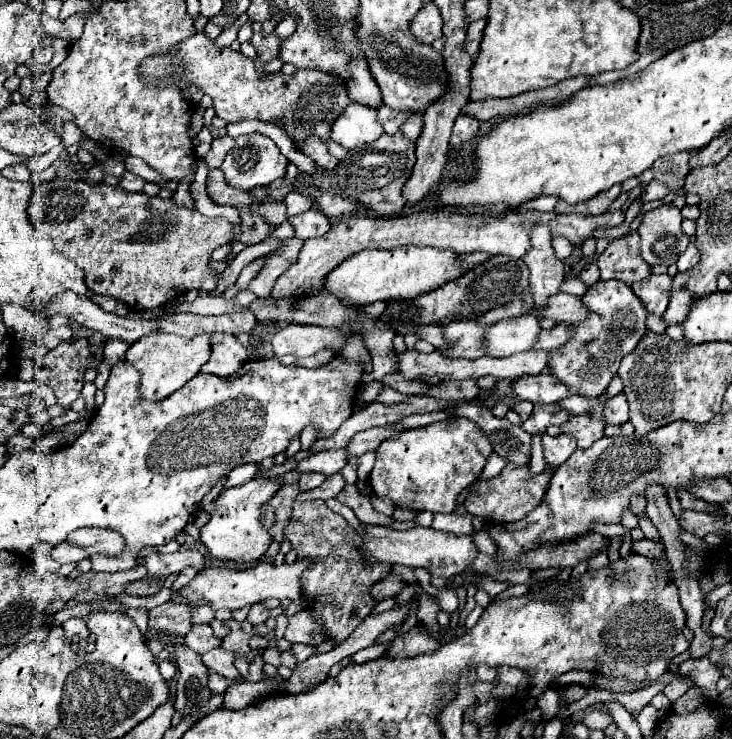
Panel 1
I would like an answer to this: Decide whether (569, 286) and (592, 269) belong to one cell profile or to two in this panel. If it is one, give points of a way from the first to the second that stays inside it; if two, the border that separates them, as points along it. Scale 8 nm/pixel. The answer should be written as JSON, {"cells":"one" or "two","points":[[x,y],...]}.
{"cells":"two","points":[[577,275],[587,285],[590,286]]}

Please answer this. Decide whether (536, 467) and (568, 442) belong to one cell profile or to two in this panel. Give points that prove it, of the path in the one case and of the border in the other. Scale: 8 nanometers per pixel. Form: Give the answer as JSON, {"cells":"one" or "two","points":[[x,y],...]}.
{"cells":"two","points":[[542,434],[543,453],[545,461],[548,463],[548,465]]}

